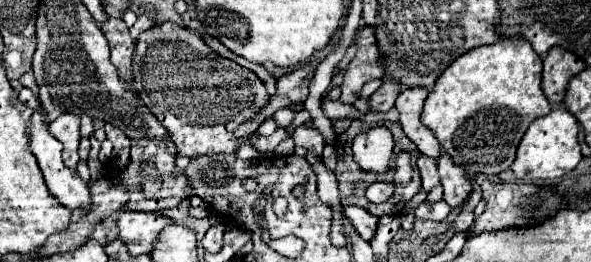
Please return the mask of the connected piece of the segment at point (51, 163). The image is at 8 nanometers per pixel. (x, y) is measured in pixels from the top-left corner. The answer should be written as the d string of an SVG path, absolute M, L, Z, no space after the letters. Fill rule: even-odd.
M39 105L39 109L33 111L31 115L31 133L29 133L29 143L31 143L31 151L33 155L37 157L37 163L43 171L43 177L45 177L45 183L49 187L49 191L57 197L57 201L69 209L77 209L77 207L83 207L83 209L89 209L89 191L87 191L87 183L83 183L79 179L79 175L71 169L67 169L61 161L61 151L63 151L63 145L49 133L47 129L47 113L45 109Z

